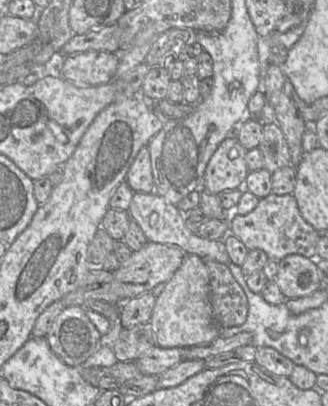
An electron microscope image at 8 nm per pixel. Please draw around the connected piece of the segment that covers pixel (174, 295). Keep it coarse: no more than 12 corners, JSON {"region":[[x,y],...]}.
{"region":[[185,255],[157,297],[156,345],[219,337],[202,258]]}

